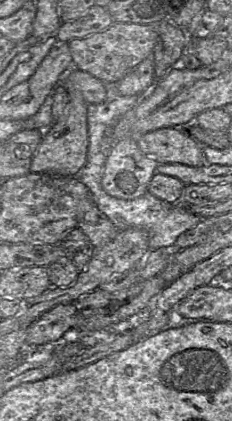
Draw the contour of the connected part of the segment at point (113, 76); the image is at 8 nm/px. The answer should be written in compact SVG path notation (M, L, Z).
M115 22L99 33L70 40L68 46L75 68L86 71L105 83L117 83L143 60L152 57L158 40L158 23Z

